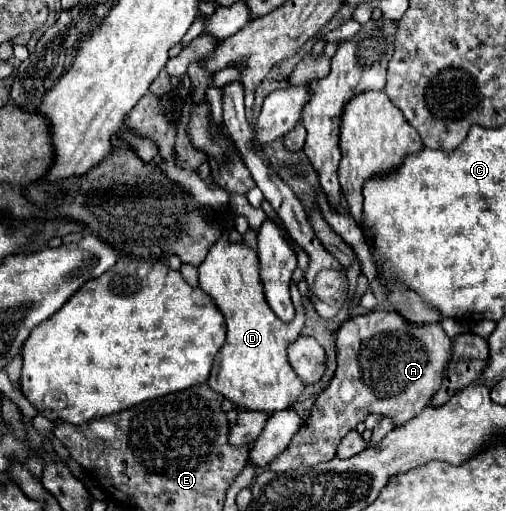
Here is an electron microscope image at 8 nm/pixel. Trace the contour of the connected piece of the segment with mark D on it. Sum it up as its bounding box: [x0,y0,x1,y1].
[198,215,305,413]

